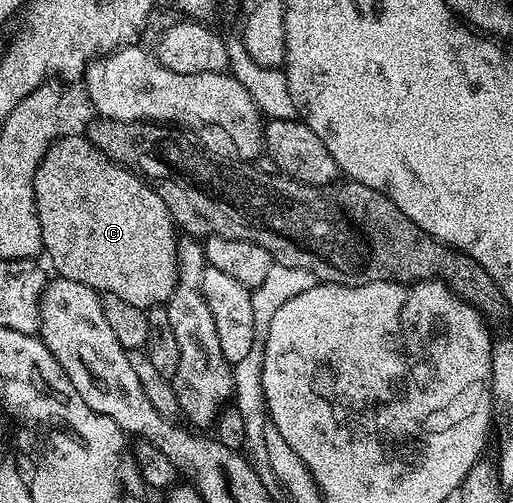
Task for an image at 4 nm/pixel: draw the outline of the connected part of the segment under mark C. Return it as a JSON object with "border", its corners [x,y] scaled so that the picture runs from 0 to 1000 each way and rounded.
{"border":[[[142,264],[136,272],[127,268],[113,270],[103,288],[92,300],[92,308],[84,308],[84,316],[76,324],[76,332],[68,340],[68,356],[64,358],[68,372],[68,404],[72,406],[72,425],[76,427],[76,451],[80,453],[80,491],[86,509],[96,509],[96,519],[103,525],[103,543],[113,551],[129,551],[131,555],[146,555],[146,563],[162,563],[170,571],[189,577],[195,584],[214,583],[216,586],[232,586],[242,600],[261,604],[263,610],[288,618],[300,610],[314,610],[327,600],[329,588],[341,579],[345,569],[345,483],[349,477],[349,455],[341,449],[341,435],[333,427],[333,419],[326,412],[326,404],[318,404],[318,396],[310,396],[310,388],[290,366],[288,358],[269,348],[257,334],[232,328],[216,318],[207,304],[193,300],[193,292],[185,292],[172,276],[172,270]]]}

